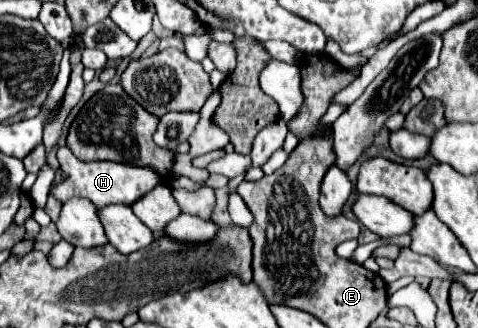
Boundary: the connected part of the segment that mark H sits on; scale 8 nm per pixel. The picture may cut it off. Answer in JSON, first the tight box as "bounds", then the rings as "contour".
{"bounds":[51,146,165,208],"contour":[[[61,146],[57,150],[57,160],[61,164],[61,170],[67,174],[67,180],[57,184],[51,190],[57,200],[67,200],[67,196],[81,196],[91,200],[97,208],[103,208],[109,204],[131,206],[149,190],[153,190],[157,184],[165,184],[165,180],[159,178],[151,168],[133,168],[133,166],[115,164],[115,162],[81,162],[73,156],[73,152],[69,152],[67,146]]]}

